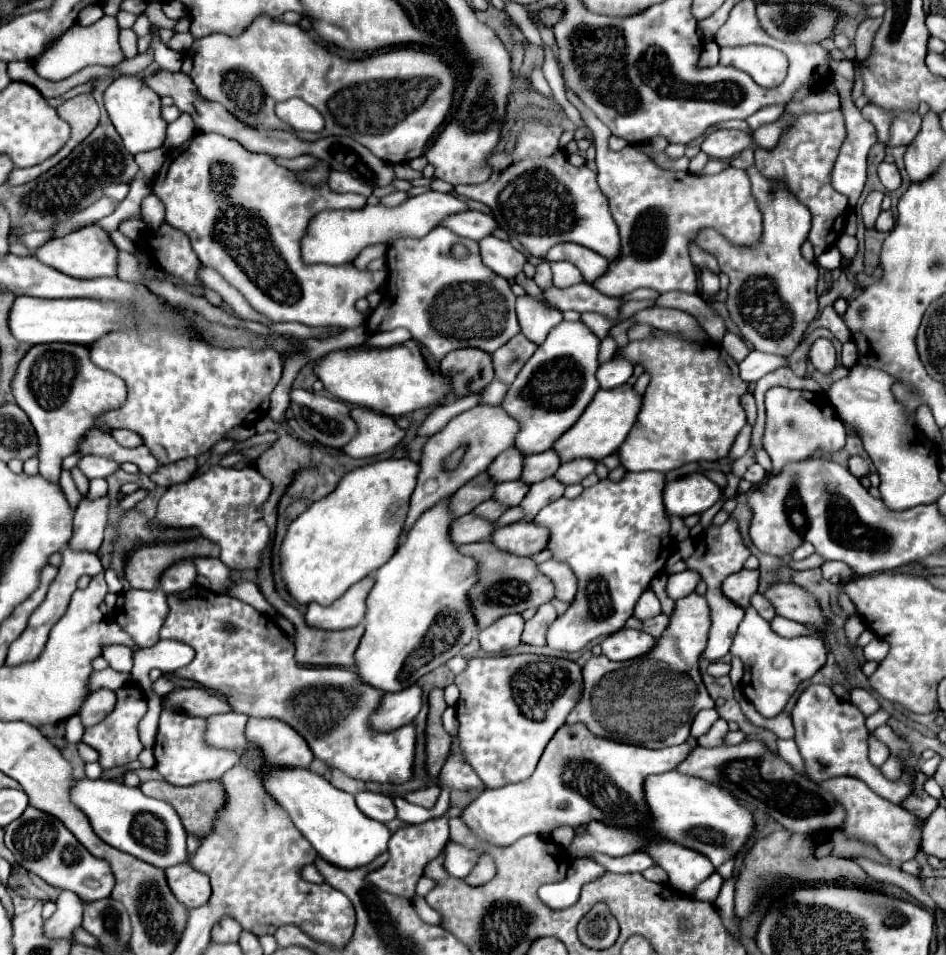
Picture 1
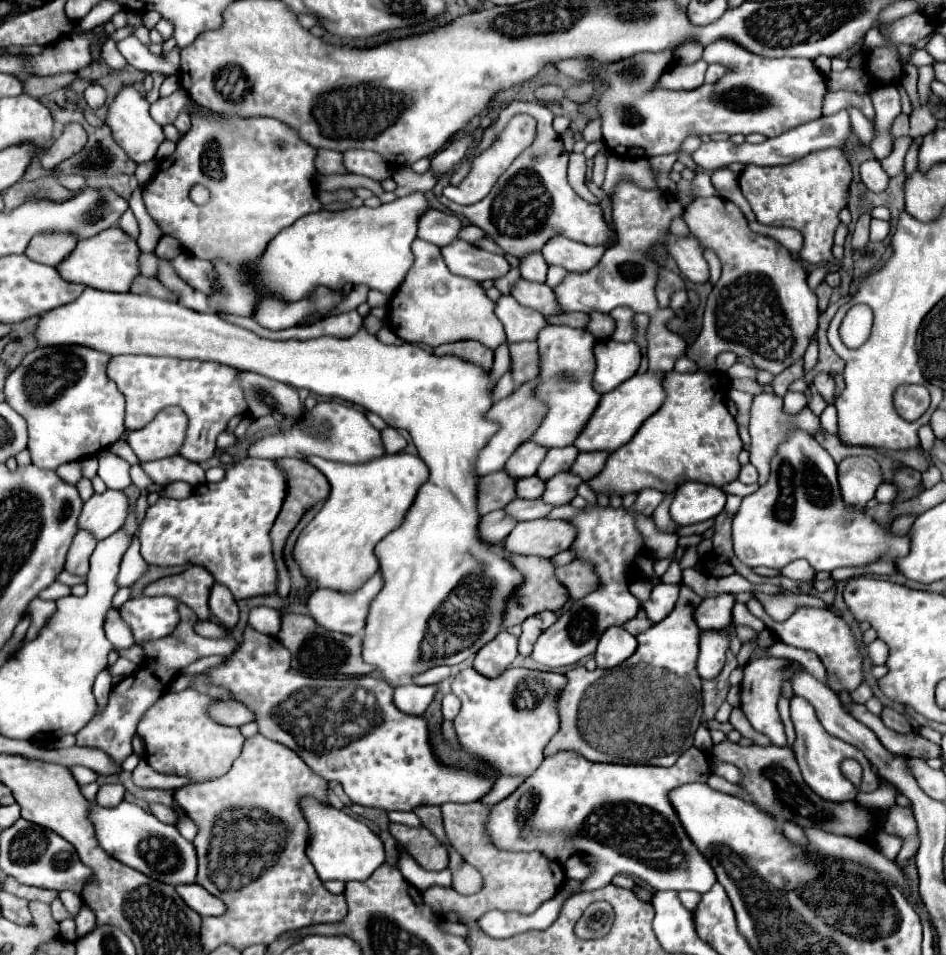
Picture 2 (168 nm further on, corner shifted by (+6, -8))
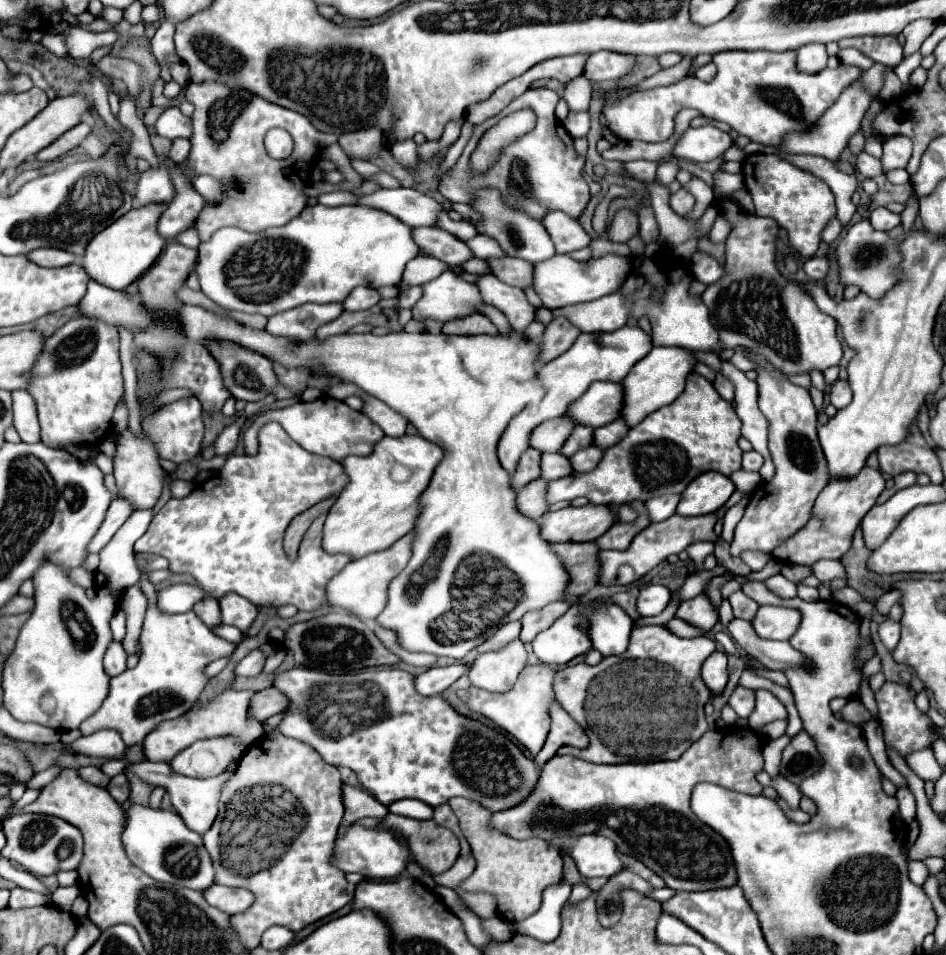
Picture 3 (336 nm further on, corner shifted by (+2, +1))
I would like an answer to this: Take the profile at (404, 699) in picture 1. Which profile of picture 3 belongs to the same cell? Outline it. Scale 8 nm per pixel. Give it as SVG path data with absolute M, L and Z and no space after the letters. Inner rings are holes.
M453 664L445 668L429 668L427 672L415 676L415 690L421 696L437 696L445 688L449 688L459 676L463 676L469 670L469 666Z

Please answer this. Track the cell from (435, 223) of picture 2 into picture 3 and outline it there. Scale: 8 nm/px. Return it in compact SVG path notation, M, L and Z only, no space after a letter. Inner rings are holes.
M413 188L377 190L373 194L363 196L359 204L391 212L411 228L437 226L437 218L443 212L443 206L435 198Z

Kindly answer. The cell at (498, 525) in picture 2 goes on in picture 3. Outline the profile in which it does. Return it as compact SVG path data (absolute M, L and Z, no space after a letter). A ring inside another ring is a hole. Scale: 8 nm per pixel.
M541 478L533 480L533 484L527 484L525 488L521 488L521 492L517 492L517 500L515 500L517 510L531 520L539 520L547 512L545 488L547 488L547 482Z

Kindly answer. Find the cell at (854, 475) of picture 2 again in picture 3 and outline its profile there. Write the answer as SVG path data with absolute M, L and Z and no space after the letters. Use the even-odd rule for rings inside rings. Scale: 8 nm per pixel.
M863 466L859 474L855 474L853 478L833 478L825 486L825 492L821 492L821 496L817 498L815 504L817 520L809 520L809 524L801 530L801 534L781 544L781 548L777 548L773 556L785 564L789 562L811 564L813 560L821 560L821 558L841 558L851 546L851 538L857 524L871 510L883 488L885 488L885 478L881 470L871 466Z

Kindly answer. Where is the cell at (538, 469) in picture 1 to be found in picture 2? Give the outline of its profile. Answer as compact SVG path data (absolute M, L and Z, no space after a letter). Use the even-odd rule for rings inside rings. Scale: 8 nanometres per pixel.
M567 445L567 447L561 447L561 449L549 449L545 461L537 469L537 475L547 481L549 477L557 475L559 471L571 469L571 465L577 459L577 455L579 455L579 449L573 447L573 445Z

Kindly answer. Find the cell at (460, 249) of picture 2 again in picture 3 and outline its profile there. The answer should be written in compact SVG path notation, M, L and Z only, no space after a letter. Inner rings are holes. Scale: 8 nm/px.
M415 228L413 240L417 242L419 248L427 250L431 256L439 258L441 262L445 262L449 266L459 268L467 260L475 258L463 240L459 240L457 236L453 236L441 228Z

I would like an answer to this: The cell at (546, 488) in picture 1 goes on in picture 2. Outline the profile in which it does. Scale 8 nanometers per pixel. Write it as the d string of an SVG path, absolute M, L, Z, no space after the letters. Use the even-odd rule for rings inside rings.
M561 471L547 481L543 499L551 505L567 505L577 495L579 485L581 479L573 471Z

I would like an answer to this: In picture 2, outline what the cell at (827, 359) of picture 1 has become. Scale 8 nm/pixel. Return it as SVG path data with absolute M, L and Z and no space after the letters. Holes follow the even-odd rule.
M819 373L813 383L815 383L817 391L821 393L821 397L827 401L827 405L833 405L835 403L835 381L833 381L833 377L829 373Z

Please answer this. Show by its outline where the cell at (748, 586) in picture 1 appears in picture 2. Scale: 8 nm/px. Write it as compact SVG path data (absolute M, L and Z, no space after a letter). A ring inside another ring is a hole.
M717 595L703 599L693 611L693 619L701 631L725 629L731 625L731 609L735 605L733 595Z

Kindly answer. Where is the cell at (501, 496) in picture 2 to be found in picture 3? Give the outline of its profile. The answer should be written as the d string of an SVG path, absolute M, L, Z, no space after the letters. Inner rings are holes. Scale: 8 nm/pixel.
M529 448L521 454L521 460L517 462L515 472L511 474L511 486L513 486L515 492L519 492L525 484L539 478L539 472L541 472L539 470L539 460L541 460L541 454L533 448Z

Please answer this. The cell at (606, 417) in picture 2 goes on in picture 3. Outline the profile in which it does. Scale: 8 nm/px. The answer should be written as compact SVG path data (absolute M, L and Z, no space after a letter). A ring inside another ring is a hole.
M655 346L639 364L621 380L623 386L623 408L619 418L625 420L629 428L641 422L651 412L659 410L661 406L671 404L685 388L685 378L693 370L695 358L689 350L683 348L669 348L669 346Z

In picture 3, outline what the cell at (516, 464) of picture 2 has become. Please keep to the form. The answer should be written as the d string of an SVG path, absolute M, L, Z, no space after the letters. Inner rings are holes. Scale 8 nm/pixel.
M559 418L559 420L549 420L539 424L531 436L529 436L529 446L539 450L541 454L545 452L559 452L571 430L575 428L573 424L567 424L569 420Z

